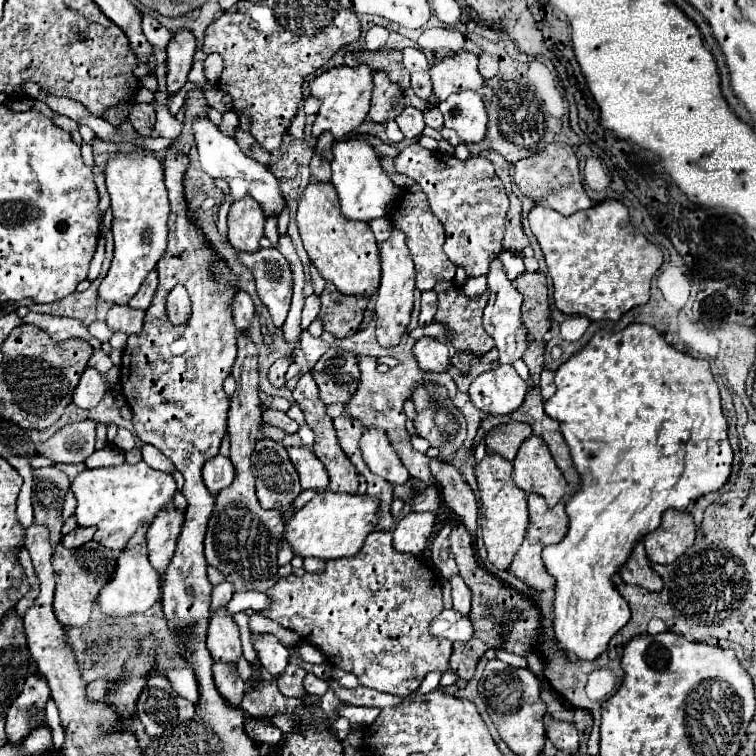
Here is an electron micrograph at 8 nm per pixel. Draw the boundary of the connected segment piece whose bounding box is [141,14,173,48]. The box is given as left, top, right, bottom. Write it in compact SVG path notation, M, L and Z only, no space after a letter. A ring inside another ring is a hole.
M143 14L141 28L143 28L145 38L147 38L153 46L159 46L159 48L165 48L167 42L171 40L171 36L173 36L167 28L163 28L163 26L159 24L157 18L153 18L153 16L149 16L149 14Z

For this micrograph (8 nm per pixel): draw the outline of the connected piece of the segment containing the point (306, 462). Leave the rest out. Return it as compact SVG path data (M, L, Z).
M287 448L289 458L299 472L301 488L303 490L325 490L329 486L329 476L325 466L319 462L319 458L307 450L307 448Z

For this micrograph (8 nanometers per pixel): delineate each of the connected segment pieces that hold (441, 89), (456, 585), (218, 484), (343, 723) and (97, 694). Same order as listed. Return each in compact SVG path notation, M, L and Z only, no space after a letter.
M461 52L441 60L431 68L433 94L439 102L447 100L449 94L463 90L479 90L485 84L485 78L477 70L477 56L471 52Z
M461 576L451 578L451 588L453 588L453 610L461 612L463 616L469 616L469 606L471 606L471 592L467 584L463 582Z
M221 454L215 456L215 458L211 458L211 460L203 466L205 486L207 486L213 494L217 494L219 490L231 486L233 478L235 478L235 468L233 468L231 460L225 458L225 456L221 456Z
M340 717L338 720L331 722L330 728L333 737L337 738L340 742L343 742L351 730L351 725L346 718Z
M97 678L97 680L93 680L93 682L87 686L89 700L95 700L95 702L97 702L97 700L103 700L103 698L107 696L111 684L113 684L113 682L107 680L107 678Z

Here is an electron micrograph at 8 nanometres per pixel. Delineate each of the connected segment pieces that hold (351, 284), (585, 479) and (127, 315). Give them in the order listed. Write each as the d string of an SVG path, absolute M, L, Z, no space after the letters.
M311 182L299 200L297 208L297 226L301 232L303 246L309 254L309 260L325 278L345 296L371 296L379 288L379 248L373 232L367 224L353 220L343 220L339 212L339 200L335 188L319 182Z
M629 324L621 332L597 332L581 352L559 366L555 386L557 392L545 402L545 412L561 424L581 482L565 504L569 516L565 538L557 546L543 548L541 558L555 578L555 642L567 656L595 660L607 650L611 636L629 622L629 604L615 590L613 576L619 574L637 540L659 528L661 514L667 508L687 510L697 498L727 484L733 450L709 362L677 352L653 326Z
M111 306L107 312L107 326L113 332L123 332L127 336L139 334L143 330L143 310L133 310L129 306Z

